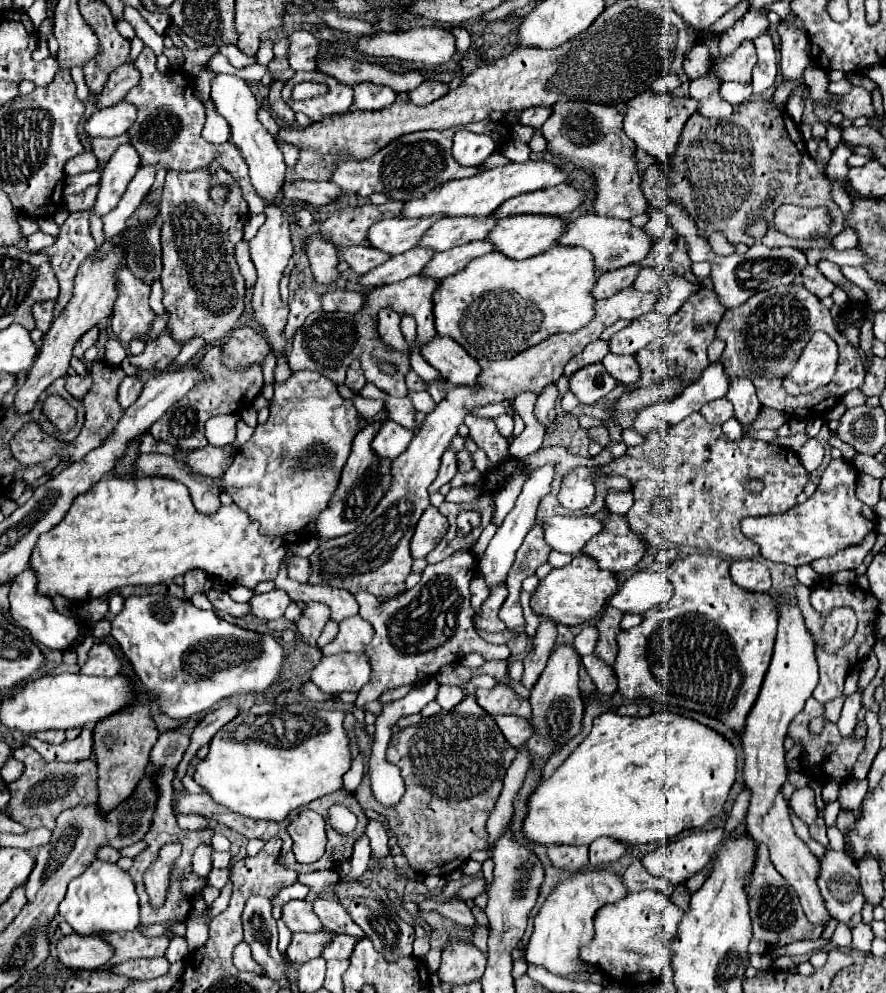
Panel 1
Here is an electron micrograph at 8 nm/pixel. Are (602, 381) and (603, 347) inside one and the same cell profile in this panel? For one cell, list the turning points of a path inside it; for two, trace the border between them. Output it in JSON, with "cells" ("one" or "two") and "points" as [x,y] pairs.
{"cells":"two","points":[[570,379],[575,372],[591,364],[602,362]]}

